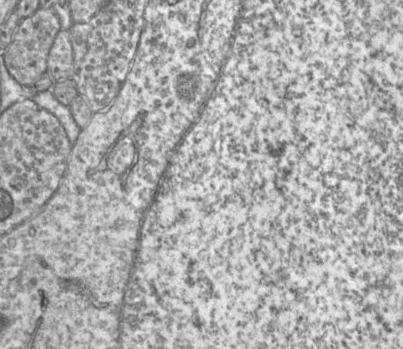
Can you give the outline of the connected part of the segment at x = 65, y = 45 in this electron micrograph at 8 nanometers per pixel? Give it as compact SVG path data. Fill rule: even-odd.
M60 30L47 58L47 72L55 81L72 78L74 53L69 30Z

